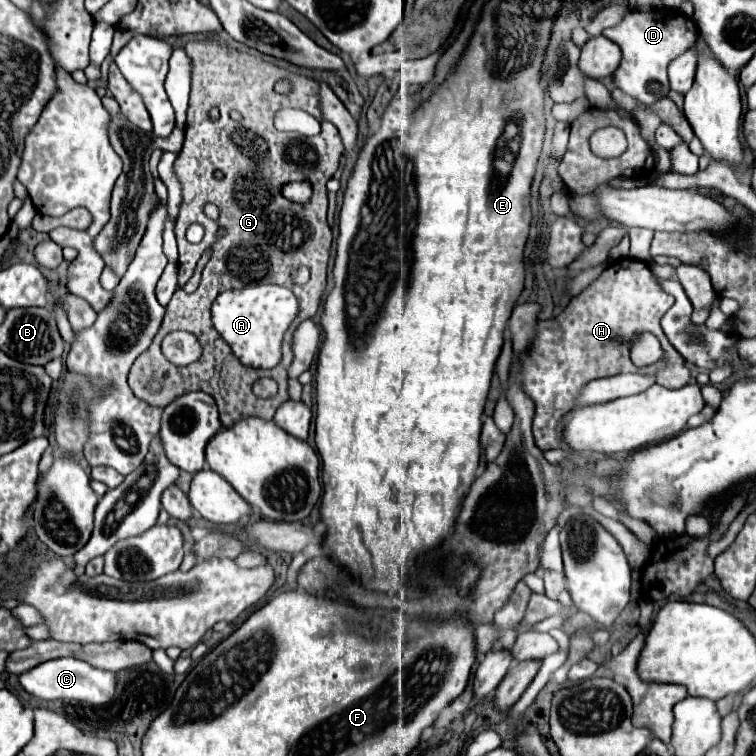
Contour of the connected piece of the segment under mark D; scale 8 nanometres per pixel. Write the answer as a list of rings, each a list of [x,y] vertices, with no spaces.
[[[670,8],[646,12],[628,10],[628,14],[618,26],[606,28],[602,34],[616,42],[622,50],[622,62],[612,74],[616,88],[620,88],[624,94],[636,98],[642,104],[654,104],[670,92],[666,76],[668,64],[672,62],[672,58],[684,54],[698,40],[698,28],[692,18],[684,16],[680,10]]]

